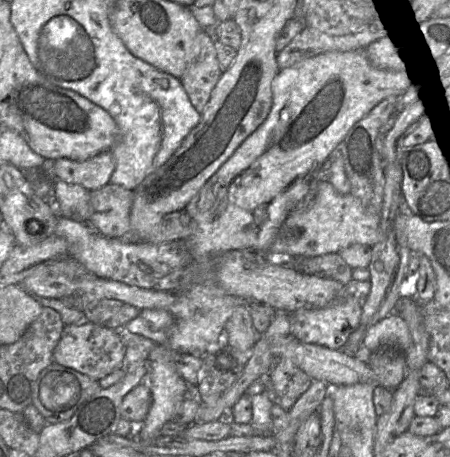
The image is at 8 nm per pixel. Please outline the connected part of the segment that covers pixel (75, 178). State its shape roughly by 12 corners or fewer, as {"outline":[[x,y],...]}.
{"outline":[[109,150],[83,161],[54,160],[56,179],[92,191],[110,182]]}

